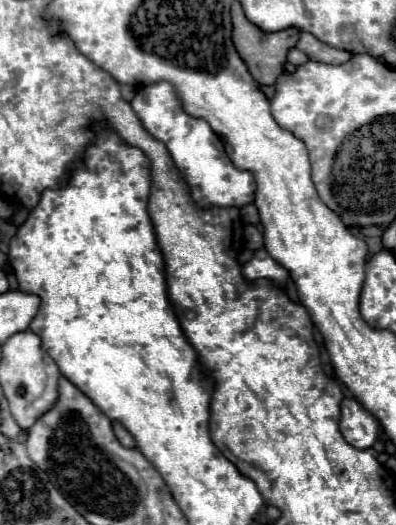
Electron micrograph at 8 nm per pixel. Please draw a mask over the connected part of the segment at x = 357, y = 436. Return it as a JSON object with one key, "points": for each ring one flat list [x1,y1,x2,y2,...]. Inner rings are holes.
{"points":[[347,397,341,401,341,431,353,447,367,449,377,439,379,421,357,399]]}

